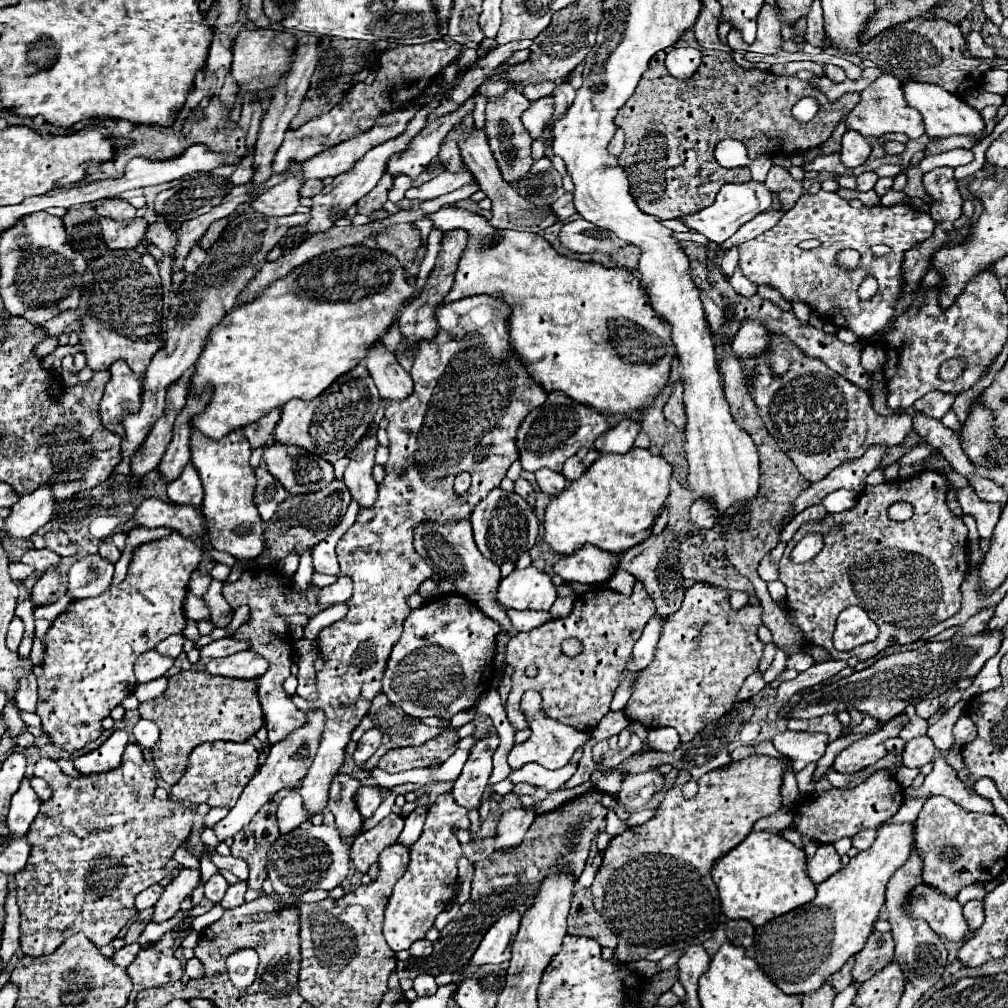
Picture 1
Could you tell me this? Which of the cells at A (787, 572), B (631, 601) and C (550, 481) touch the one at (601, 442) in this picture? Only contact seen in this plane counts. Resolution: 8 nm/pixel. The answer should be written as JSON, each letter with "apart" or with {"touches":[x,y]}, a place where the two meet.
{"A":"apart","B":"apart","C":"apart"}

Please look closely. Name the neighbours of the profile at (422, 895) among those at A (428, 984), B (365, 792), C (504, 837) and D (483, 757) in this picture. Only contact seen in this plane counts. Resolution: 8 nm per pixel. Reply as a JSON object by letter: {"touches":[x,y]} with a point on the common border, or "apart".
{"A":"apart","B":"apart","C":"apart","D":{"touches":[457,802]}}

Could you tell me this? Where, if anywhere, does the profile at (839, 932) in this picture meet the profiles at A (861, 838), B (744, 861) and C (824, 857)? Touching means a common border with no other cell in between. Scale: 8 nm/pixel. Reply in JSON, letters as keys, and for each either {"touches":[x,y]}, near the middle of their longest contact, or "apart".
{"A":{"touches":[872,843]},"B":{"touches":[790,909]},"C":{"touches":[829,876]}}

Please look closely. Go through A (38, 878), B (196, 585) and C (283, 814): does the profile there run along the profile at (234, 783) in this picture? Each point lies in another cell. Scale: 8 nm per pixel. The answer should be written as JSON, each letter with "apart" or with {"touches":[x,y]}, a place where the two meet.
{"A":{"touches":[178,800]},"B":"apart","C":"apart"}

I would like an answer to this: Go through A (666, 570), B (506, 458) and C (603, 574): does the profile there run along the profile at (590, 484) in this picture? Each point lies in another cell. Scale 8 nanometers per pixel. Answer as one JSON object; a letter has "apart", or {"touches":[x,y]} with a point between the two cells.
{"A":{"touches":[635,545]},"B":"apart","C":{"touches":[591,545]}}

